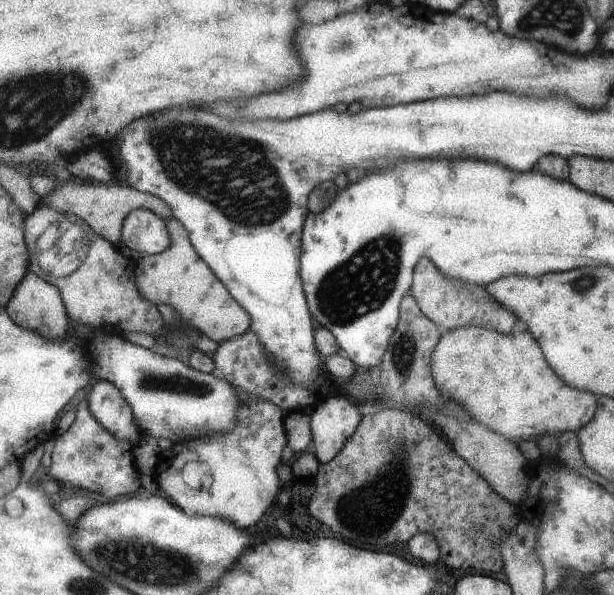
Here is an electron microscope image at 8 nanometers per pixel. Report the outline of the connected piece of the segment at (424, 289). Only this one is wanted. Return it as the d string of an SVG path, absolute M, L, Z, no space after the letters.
M420 258L420 266L415 268L416 272L411 277L411 288L408 292L432 322L448 327L449 330L465 326L485 326L496 332L509 334L516 322L516 315L507 307L500 306L500 303L488 294L487 285L448 280L436 270L436 266L428 258Z

